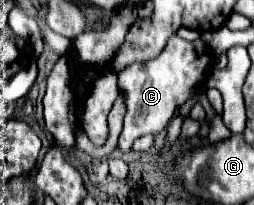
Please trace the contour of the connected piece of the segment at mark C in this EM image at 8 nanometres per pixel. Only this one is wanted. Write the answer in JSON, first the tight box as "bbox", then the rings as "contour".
{"bbox":[119,36,213,152],"contour":[[[171,36],[163,52],[147,62],[131,64],[119,72],[119,88],[127,106],[123,130],[119,136],[119,150],[129,152],[131,144],[145,134],[163,132],[179,108],[195,96],[195,90],[207,80],[213,64],[213,56],[199,54],[193,42],[187,42],[179,36]]]}

